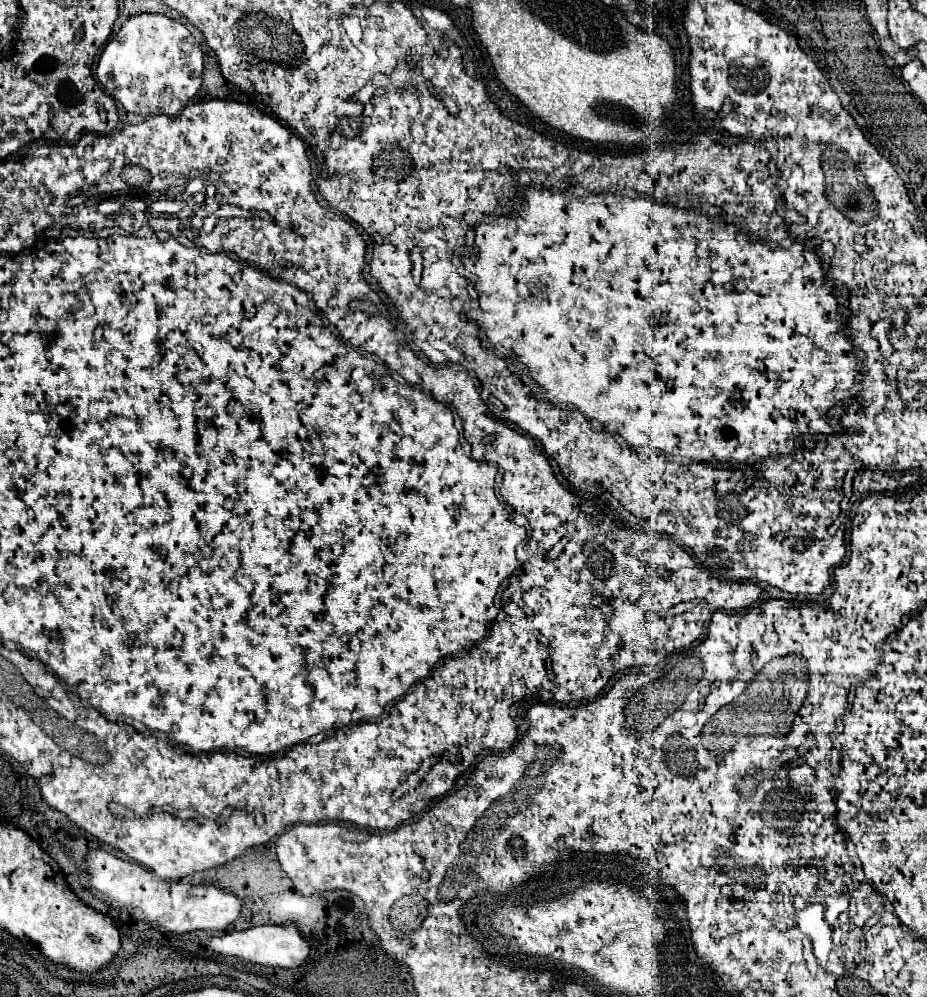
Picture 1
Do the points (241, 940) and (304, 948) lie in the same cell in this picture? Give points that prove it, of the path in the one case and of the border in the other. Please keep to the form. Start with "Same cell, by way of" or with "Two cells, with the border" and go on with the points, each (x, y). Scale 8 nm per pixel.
Same cell, by way of (273, 951)

